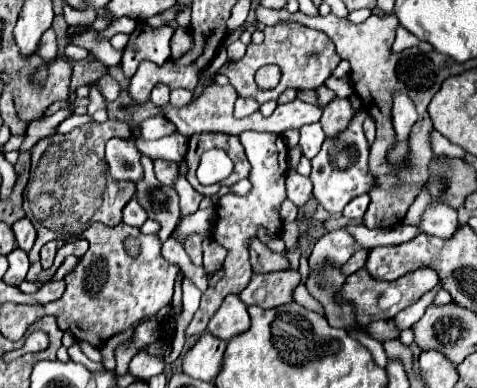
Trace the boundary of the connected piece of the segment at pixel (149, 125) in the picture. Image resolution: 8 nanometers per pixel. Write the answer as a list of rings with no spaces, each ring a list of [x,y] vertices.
[[[153,116],[153,118],[147,118],[145,122],[139,124],[139,128],[141,128],[141,136],[143,136],[145,140],[157,140],[157,138],[163,138],[163,136],[167,136],[167,124],[169,124],[169,136],[171,136],[173,132],[177,132],[177,130],[175,130],[175,124],[171,124],[165,116]]]

